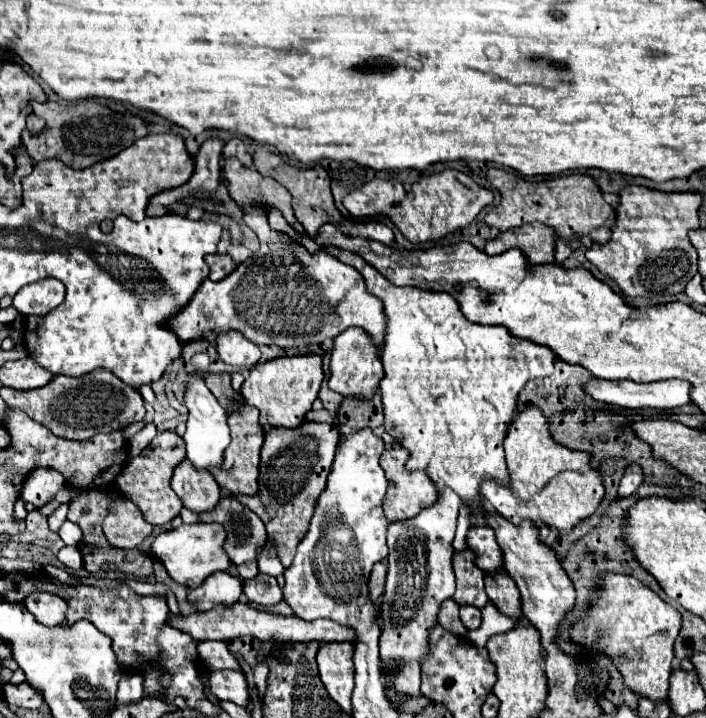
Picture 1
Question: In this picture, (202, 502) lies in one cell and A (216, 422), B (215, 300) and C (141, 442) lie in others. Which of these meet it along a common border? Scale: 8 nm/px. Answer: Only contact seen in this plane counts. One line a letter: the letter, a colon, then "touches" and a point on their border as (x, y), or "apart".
A: touches (195, 466)
B: apart
C: apart

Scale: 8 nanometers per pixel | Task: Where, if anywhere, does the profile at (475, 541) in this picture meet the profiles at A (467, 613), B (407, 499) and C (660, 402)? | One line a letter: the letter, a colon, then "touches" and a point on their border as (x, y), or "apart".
A: apart
B: apart
C: apart

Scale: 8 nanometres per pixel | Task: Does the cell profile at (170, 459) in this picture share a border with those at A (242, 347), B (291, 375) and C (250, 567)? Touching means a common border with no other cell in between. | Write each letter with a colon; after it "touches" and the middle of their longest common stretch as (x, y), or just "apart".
A: apart
B: apart
C: apart

